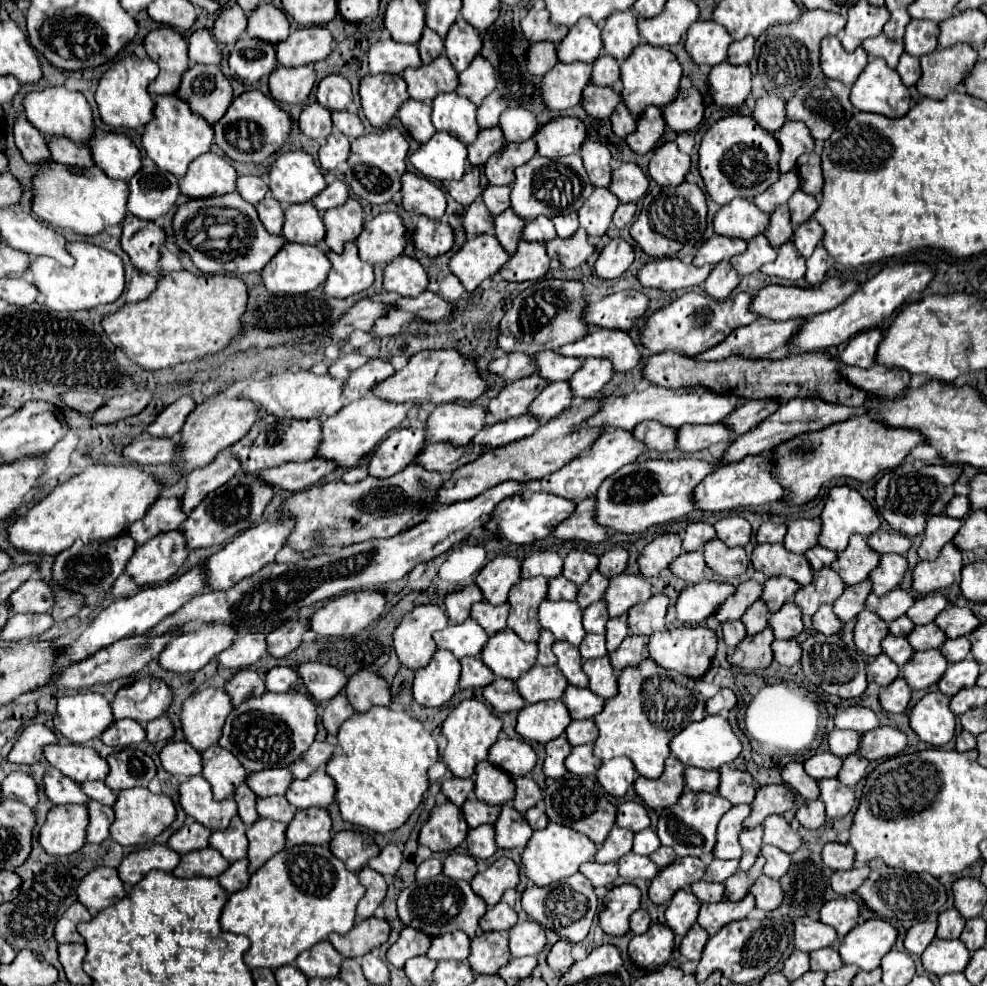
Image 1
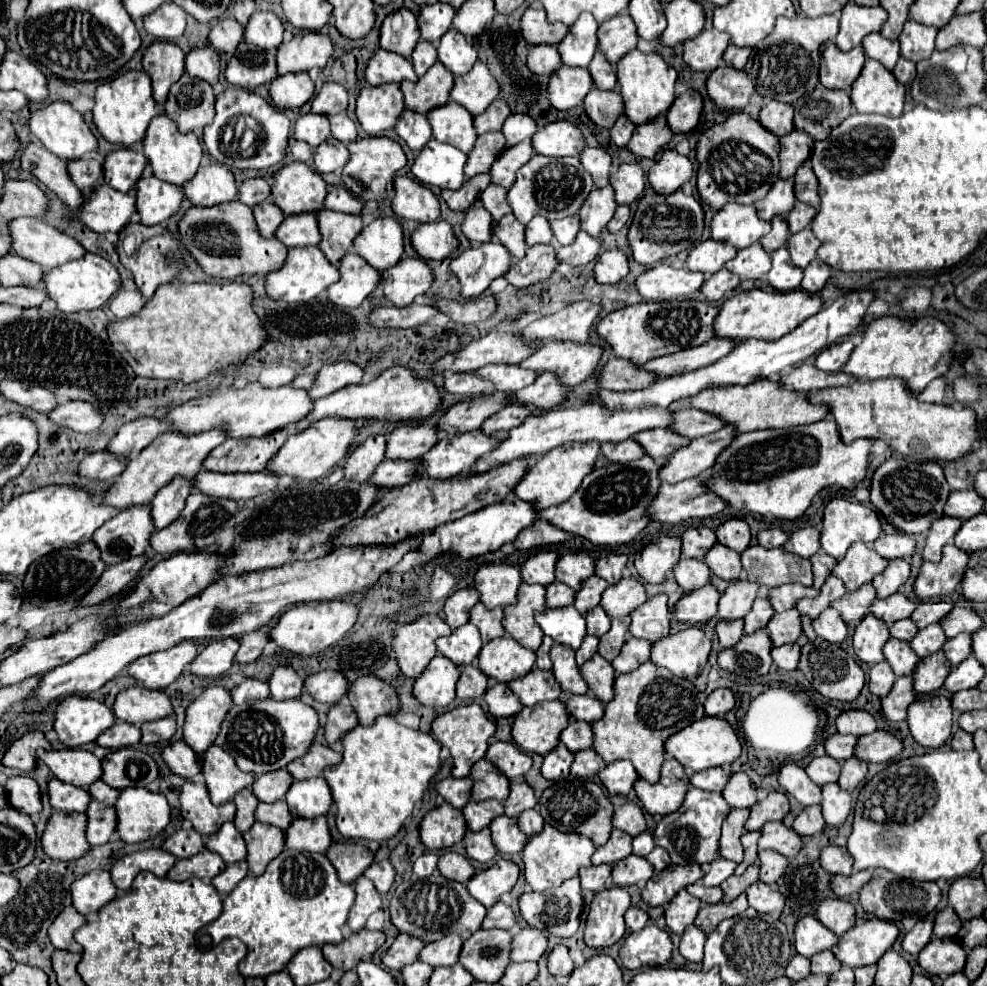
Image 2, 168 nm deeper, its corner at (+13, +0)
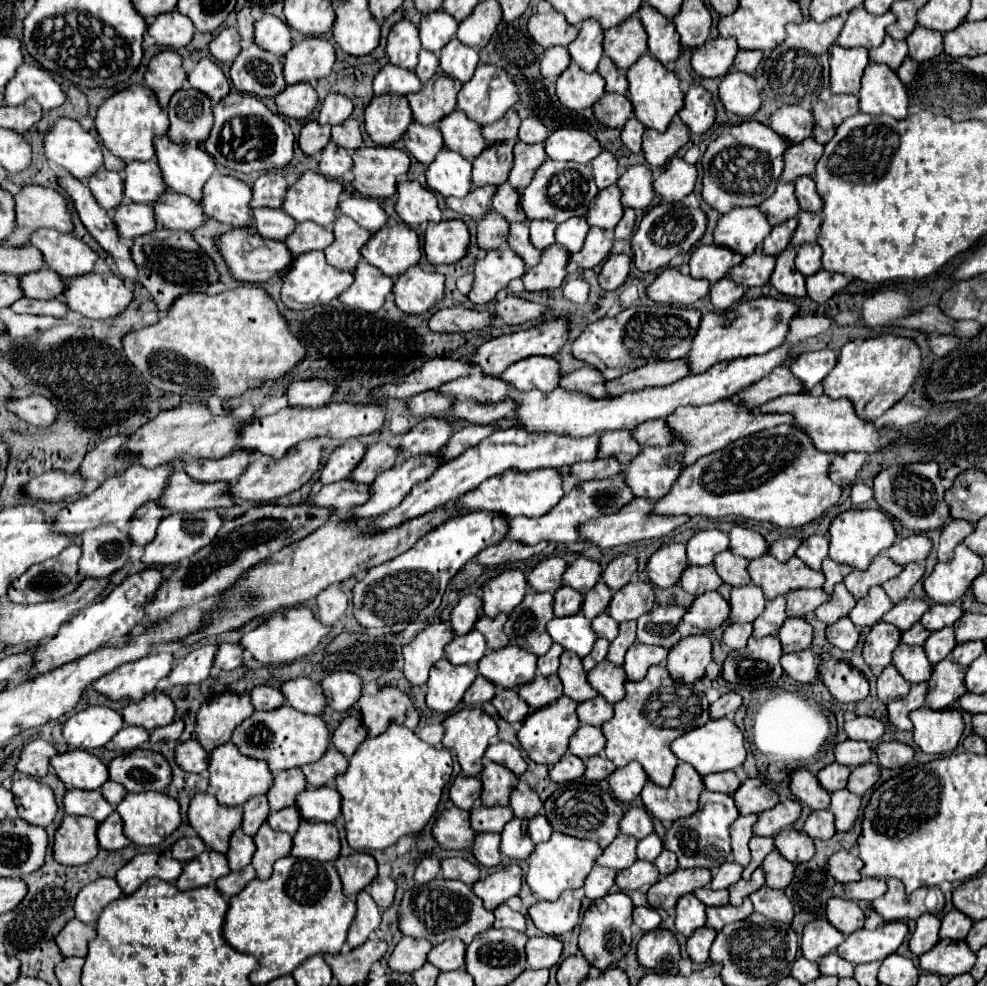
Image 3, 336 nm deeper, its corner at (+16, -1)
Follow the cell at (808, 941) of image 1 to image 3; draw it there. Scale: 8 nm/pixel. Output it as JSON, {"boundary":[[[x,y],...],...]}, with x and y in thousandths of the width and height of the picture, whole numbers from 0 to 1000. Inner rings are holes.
{"boundary":[[[837,932],[821,934],[813,946],[813,956],[811,956],[813,969],[819,975],[827,975],[827,973],[839,969],[841,965],[845,965],[855,952],[857,952],[857,948],[853,948]]]}

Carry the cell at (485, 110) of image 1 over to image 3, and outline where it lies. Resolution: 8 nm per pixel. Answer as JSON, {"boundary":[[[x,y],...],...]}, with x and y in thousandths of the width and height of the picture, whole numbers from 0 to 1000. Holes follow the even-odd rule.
{"boundary":[[[517,111],[509,121],[488,127],[488,139],[492,141],[494,147],[498,145],[509,145],[515,141],[523,141],[523,133],[527,129],[527,119],[521,111]]]}

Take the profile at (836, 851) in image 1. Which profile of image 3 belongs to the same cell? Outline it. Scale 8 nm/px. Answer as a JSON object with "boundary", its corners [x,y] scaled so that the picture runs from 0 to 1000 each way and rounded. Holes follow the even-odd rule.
{"boundary":[[[853,861],[839,871],[839,885],[851,896],[861,896],[871,891],[871,877],[873,875],[867,867]]]}

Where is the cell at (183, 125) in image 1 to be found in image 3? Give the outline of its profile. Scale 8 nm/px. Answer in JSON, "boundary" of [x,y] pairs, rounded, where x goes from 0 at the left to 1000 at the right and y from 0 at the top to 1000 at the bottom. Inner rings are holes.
{"boundary":[[[168,137],[156,141],[156,153],[166,186],[201,204],[209,182],[219,173],[215,159],[201,147],[174,145]]]}

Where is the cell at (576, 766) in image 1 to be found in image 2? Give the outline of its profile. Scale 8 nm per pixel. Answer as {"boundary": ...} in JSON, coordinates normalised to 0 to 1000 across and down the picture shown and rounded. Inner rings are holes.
{"boundary":[[[597,759],[597,761],[589,761],[587,765],[583,765],[583,771],[579,775],[579,785],[601,789],[607,785],[607,781],[611,781],[611,777],[615,777],[615,773],[611,773],[611,769],[607,769],[607,765],[603,765],[603,761]]]}

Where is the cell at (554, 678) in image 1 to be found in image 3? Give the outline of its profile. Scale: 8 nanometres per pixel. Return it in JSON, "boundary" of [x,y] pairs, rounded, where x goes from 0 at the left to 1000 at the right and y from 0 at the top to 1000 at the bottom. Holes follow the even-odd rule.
{"boundary":[[[543,685],[537,693],[527,695],[523,701],[541,721],[541,719],[553,717],[555,713],[563,711],[569,705],[569,693],[567,693],[565,685],[557,685],[557,687]]]}

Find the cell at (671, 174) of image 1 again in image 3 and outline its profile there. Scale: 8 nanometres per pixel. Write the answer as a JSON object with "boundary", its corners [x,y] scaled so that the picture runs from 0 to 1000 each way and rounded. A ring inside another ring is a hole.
{"boundary":[[[681,159],[675,165],[671,177],[663,184],[663,194],[675,206],[689,204],[691,200],[695,200],[703,194],[705,180],[707,180],[707,175],[705,175],[703,167],[697,167],[689,159]]]}

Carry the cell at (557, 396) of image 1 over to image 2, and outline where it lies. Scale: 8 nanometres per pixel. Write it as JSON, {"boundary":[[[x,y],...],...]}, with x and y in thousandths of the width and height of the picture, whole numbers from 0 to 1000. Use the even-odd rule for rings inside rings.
{"boundary":[[[512,412],[506,418],[497,420],[497,424],[493,424],[485,436],[489,440],[502,440],[506,436],[518,436],[518,434],[526,432],[530,428],[530,424],[534,424],[534,420],[536,420],[536,414],[532,414],[532,412]]]}

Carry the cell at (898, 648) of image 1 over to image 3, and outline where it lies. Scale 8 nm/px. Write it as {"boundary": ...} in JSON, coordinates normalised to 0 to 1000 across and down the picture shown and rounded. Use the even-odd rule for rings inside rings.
{"boundary":[[[912,652],[904,662],[904,672],[920,693],[936,693],[944,681],[944,674],[932,654]]]}

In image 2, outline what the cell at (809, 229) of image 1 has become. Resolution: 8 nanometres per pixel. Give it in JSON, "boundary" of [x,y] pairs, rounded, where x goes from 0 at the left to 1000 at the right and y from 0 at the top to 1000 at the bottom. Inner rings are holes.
{"boundary":[[[816,231],[810,237],[801,237],[799,247],[797,247],[803,268],[812,274],[818,272],[818,268],[822,268],[822,264],[828,262],[830,249],[832,249],[832,245],[826,241],[822,231]]]}

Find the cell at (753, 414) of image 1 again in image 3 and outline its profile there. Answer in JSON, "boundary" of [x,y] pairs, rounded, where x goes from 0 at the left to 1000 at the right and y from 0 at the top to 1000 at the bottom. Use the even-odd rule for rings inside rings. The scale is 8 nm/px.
{"boundary":[[[661,425],[657,429],[650,429],[642,435],[642,443],[644,447],[648,447],[648,451],[681,451],[687,445],[673,425]]]}

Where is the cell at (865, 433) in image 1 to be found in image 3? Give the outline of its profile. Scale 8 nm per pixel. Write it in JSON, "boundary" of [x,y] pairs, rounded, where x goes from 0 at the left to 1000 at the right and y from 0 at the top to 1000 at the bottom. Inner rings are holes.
{"boundary":[[[788,431],[784,435],[768,437],[764,441],[752,443],[732,457],[709,463],[705,470],[695,474],[695,478],[685,486],[681,498],[673,506],[665,508],[663,518],[669,522],[713,522],[719,526],[734,526],[738,522],[762,526],[768,530],[784,530],[788,534],[815,534],[817,530],[831,524],[841,512],[849,510],[853,494],[841,486],[841,472],[845,459],[829,457],[823,445],[804,431]]]}

